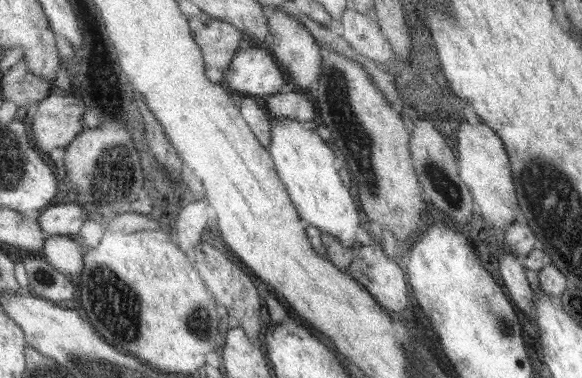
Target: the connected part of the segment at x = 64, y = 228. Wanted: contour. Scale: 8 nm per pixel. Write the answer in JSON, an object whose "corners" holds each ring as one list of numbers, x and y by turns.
{"corners":[[67,198,59,202,57,206,45,208,41,214,37,214,37,222,41,230,45,230,47,236,71,236,77,238,83,222,87,222,87,210,81,208,75,198]]}

